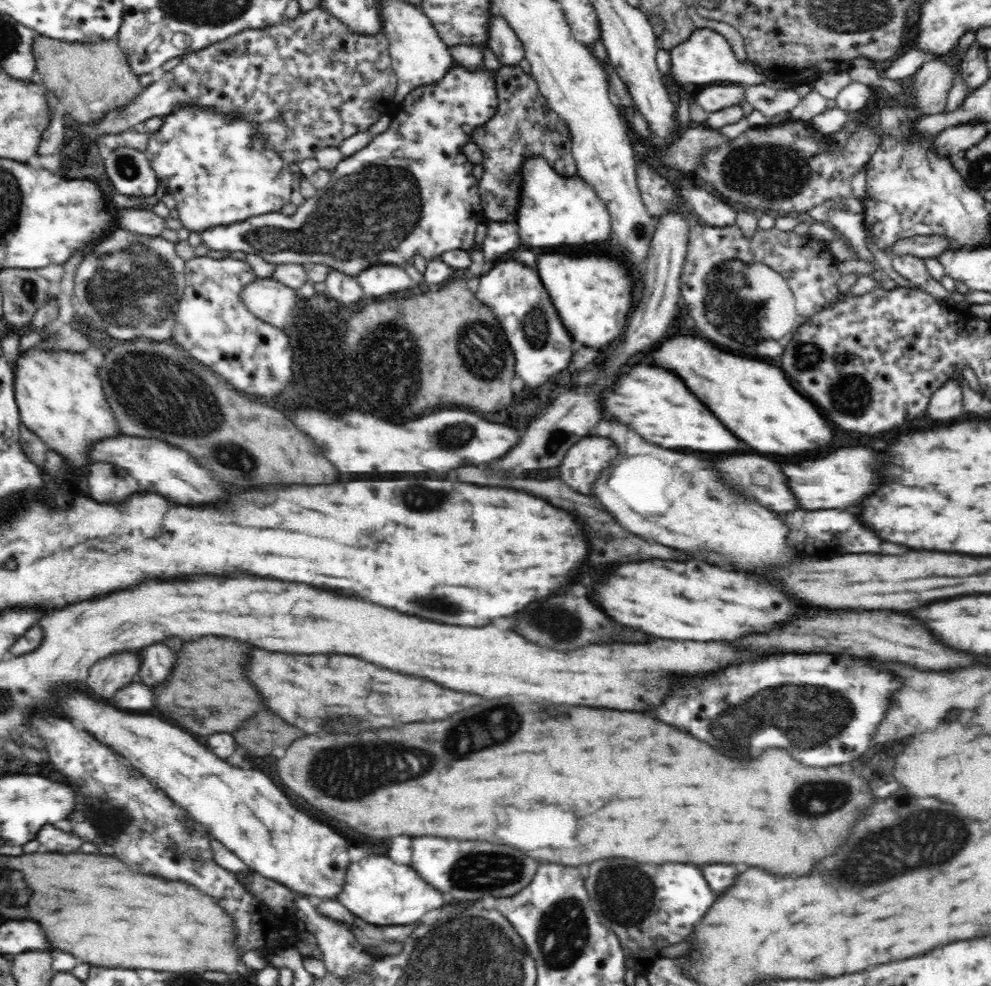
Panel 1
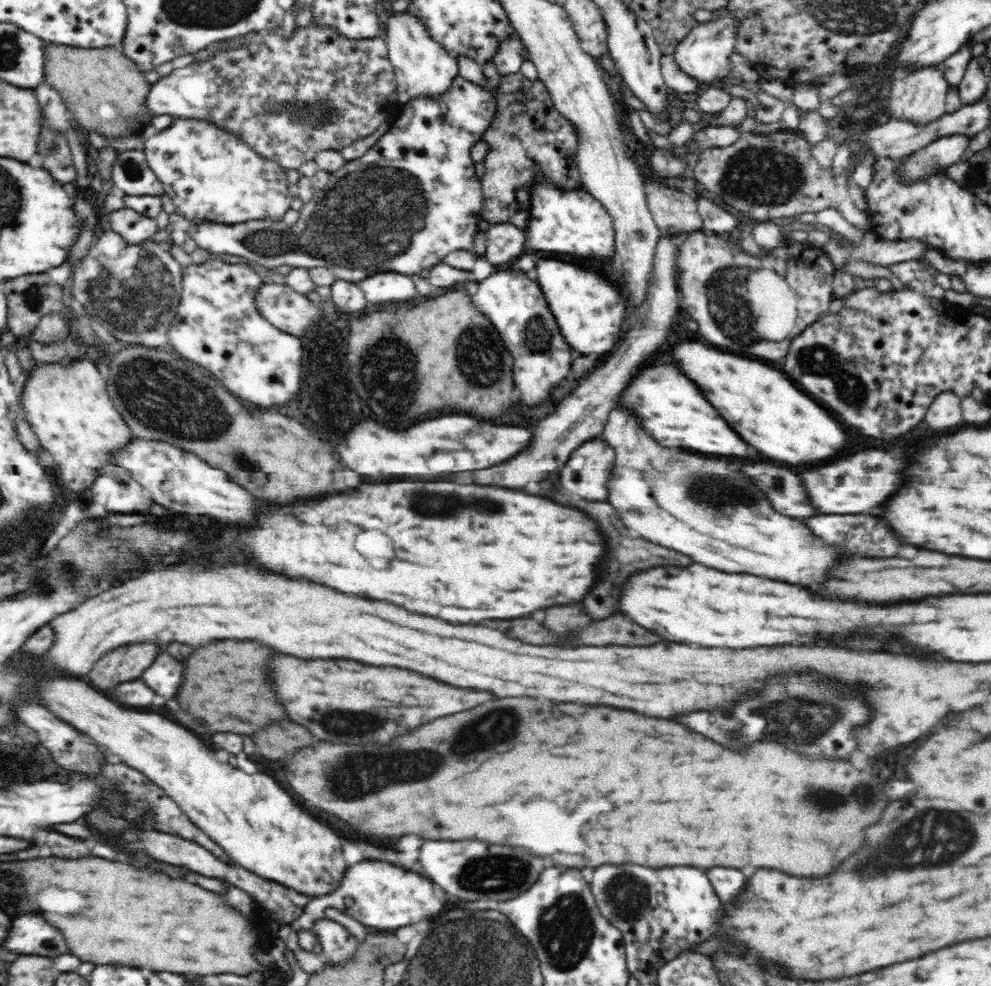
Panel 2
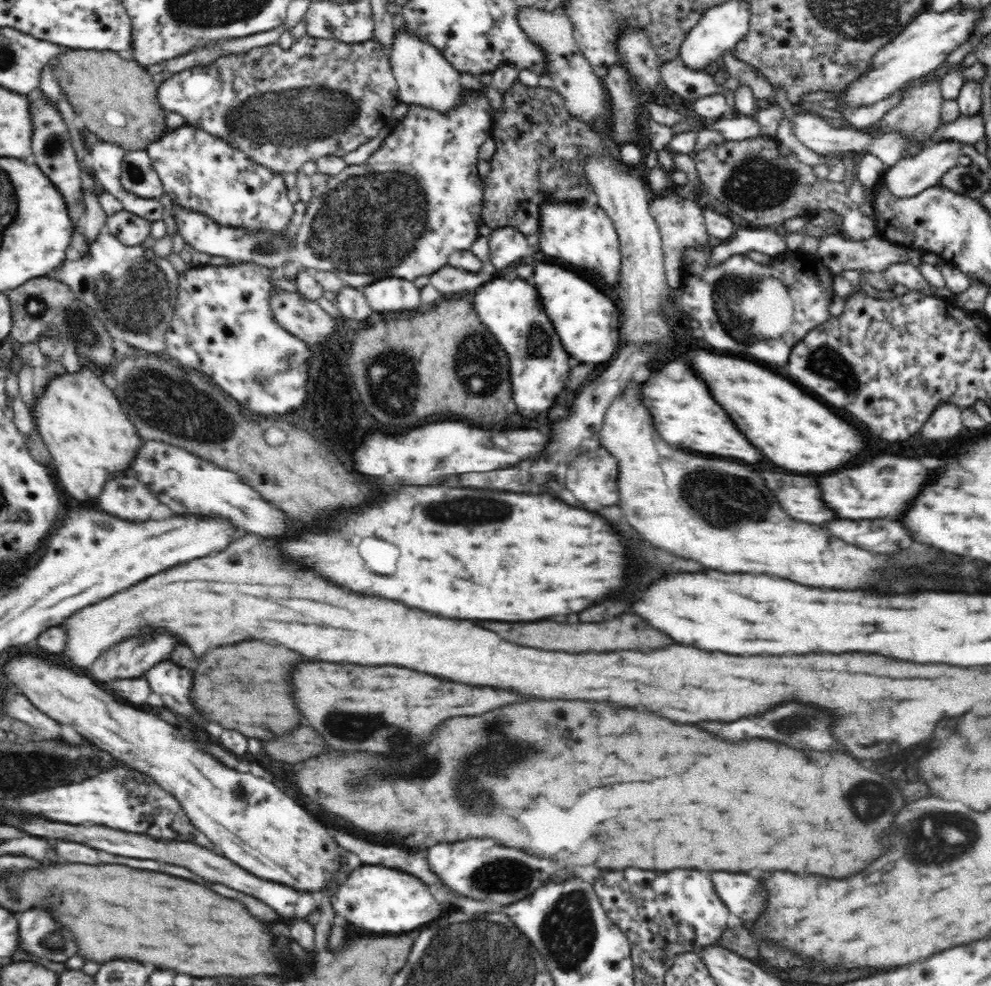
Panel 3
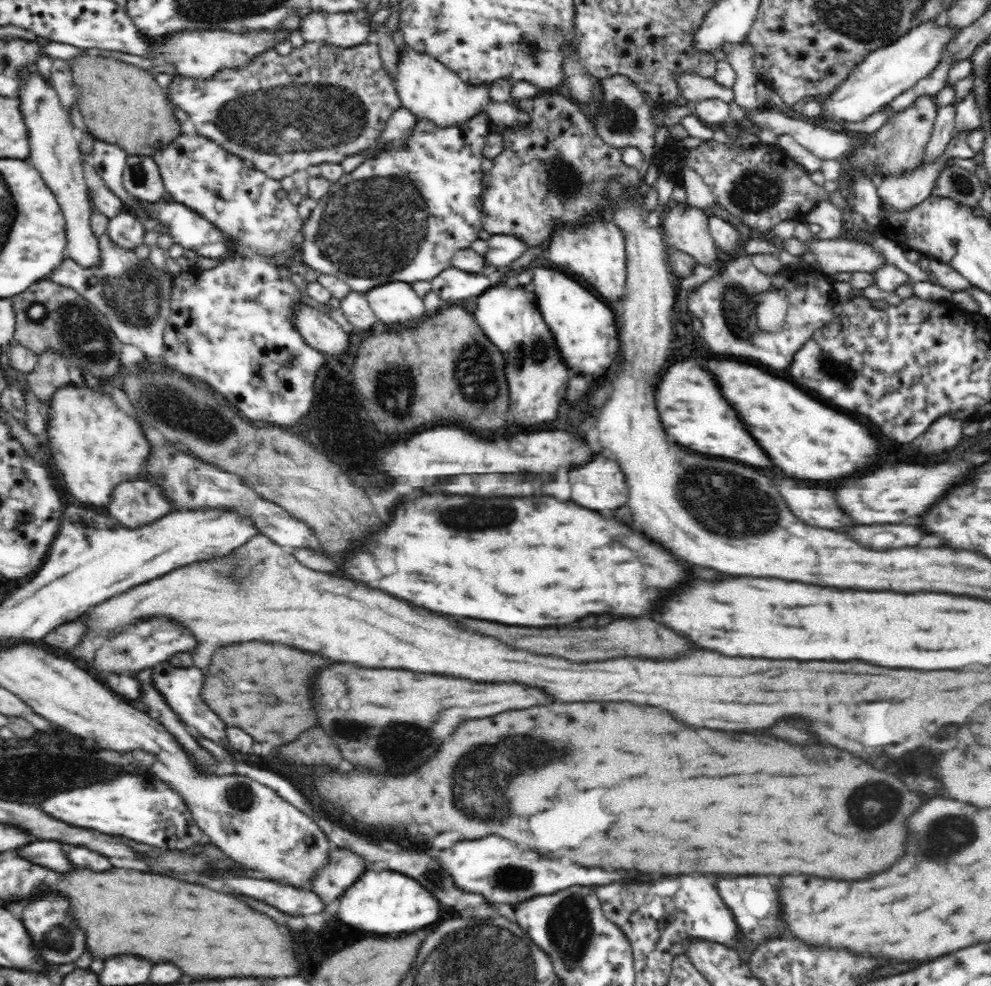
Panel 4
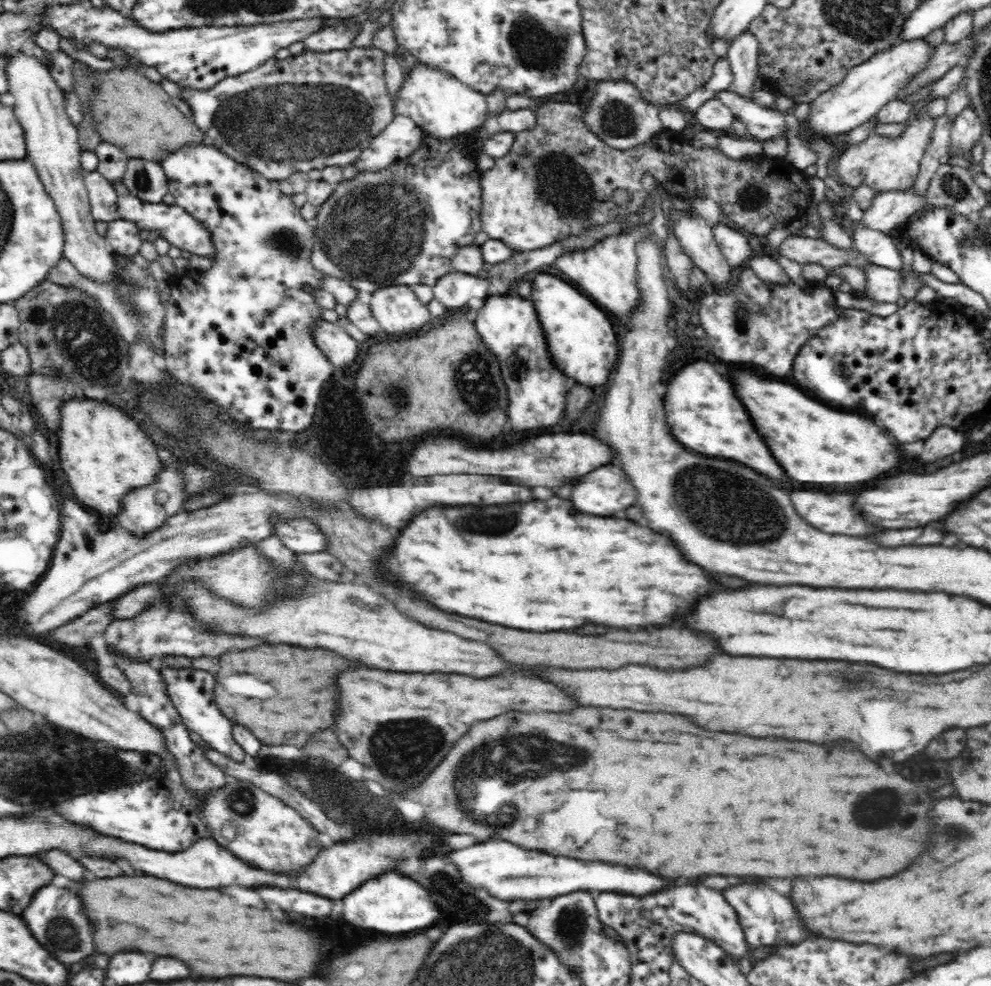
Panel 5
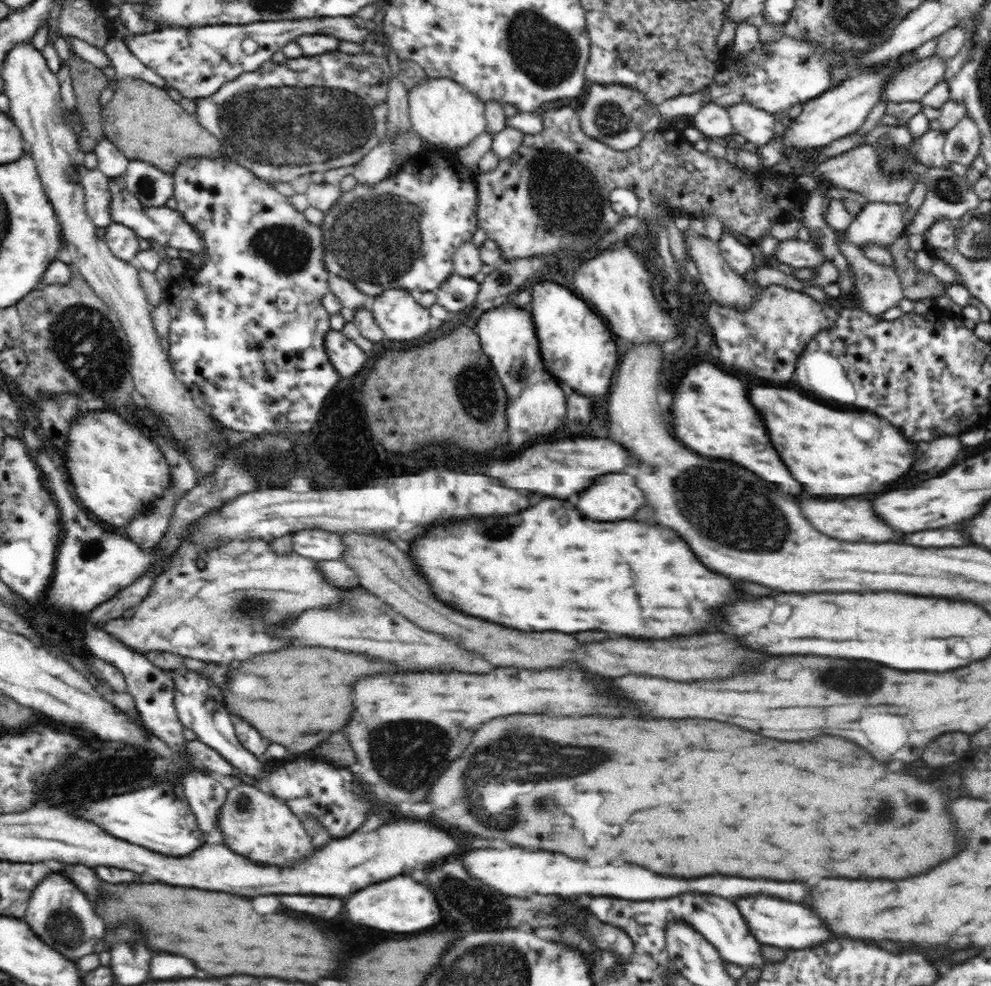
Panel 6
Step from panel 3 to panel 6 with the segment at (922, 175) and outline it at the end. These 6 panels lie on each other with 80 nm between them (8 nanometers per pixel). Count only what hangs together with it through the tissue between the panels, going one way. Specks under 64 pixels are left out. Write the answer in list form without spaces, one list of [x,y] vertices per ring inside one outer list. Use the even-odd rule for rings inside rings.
[[[867,203],[843,234],[858,249],[866,244],[889,248],[905,230],[906,210],[907,203]]]

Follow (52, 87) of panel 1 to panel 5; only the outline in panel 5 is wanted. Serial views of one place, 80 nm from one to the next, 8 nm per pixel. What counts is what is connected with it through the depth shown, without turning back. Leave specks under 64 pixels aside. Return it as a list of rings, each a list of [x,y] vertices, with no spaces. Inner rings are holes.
[[[112,65],[100,74],[96,72],[96,78],[90,70],[90,80],[100,86],[100,94],[95,94],[96,108],[92,108],[93,126],[99,138],[116,145],[129,159],[142,157],[160,163],[167,153],[176,152],[186,144],[208,141],[205,132],[198,130],[192,118],[180,111],[160,83],[150,80],[140,69]]]

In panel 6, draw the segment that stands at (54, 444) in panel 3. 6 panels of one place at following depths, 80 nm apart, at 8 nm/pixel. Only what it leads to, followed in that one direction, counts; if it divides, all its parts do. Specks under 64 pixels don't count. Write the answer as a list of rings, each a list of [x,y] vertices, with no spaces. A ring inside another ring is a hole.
[[[86,410],[70,426],[65,466],[71,489],[99,521],[123,530],[170,485],[170,465],[158,445],[114,410]]]

